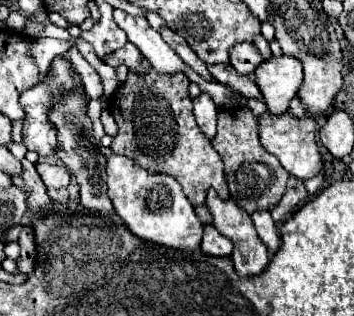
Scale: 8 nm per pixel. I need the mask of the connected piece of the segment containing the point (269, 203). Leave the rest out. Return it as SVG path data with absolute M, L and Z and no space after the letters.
M248 106L218 112L218 134L212 140L212 146L222 156L230 196L240 208L252 214L256 210L272 210L282 200L290 174L260 146L258 116L254 116Z

